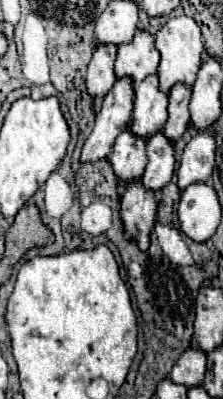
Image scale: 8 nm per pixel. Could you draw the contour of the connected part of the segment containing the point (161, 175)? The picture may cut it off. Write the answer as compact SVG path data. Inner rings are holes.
M162 130L148 138L148 164L142 174L142 184L150 190L164 188L174 172L174 144Z

